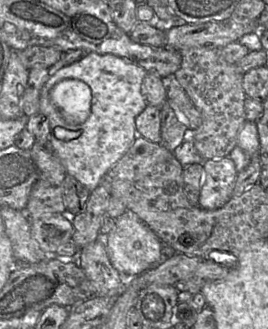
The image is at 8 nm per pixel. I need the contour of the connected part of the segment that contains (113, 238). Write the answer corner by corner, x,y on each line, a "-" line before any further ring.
126,210
114,223
112,230
103,239
111,264
123,277
137,277
165,258
161,239
135,213

